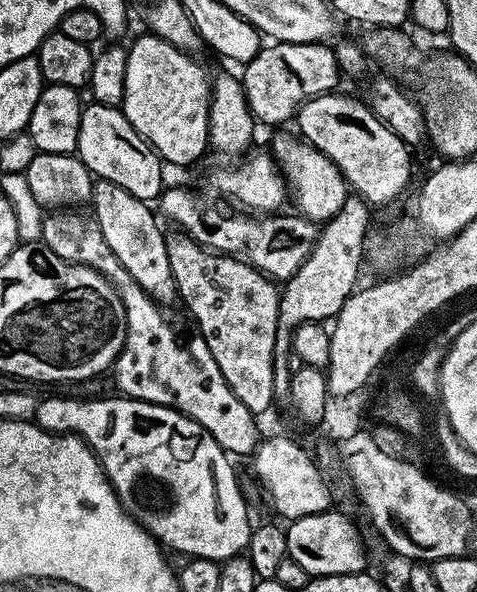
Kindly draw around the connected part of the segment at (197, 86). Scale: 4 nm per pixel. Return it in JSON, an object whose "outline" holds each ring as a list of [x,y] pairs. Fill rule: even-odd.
{"outline":[[[144,32],[133,46],[127,47],[126,92],[124,93],[123,112],[152,149],[165,163],[173,162],[176,166],[188,166],[203,156],[209,149],[208,142],[208,102],[211,100],[212,87],[210,74],[204,71],[200,62],[195,62],[193,55],[180,50],[174,43],[168,43],[156,34]]]}

